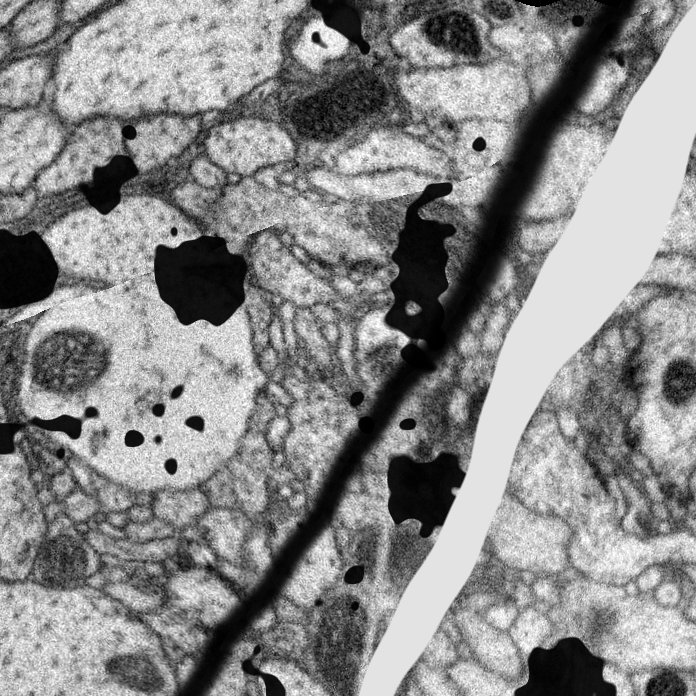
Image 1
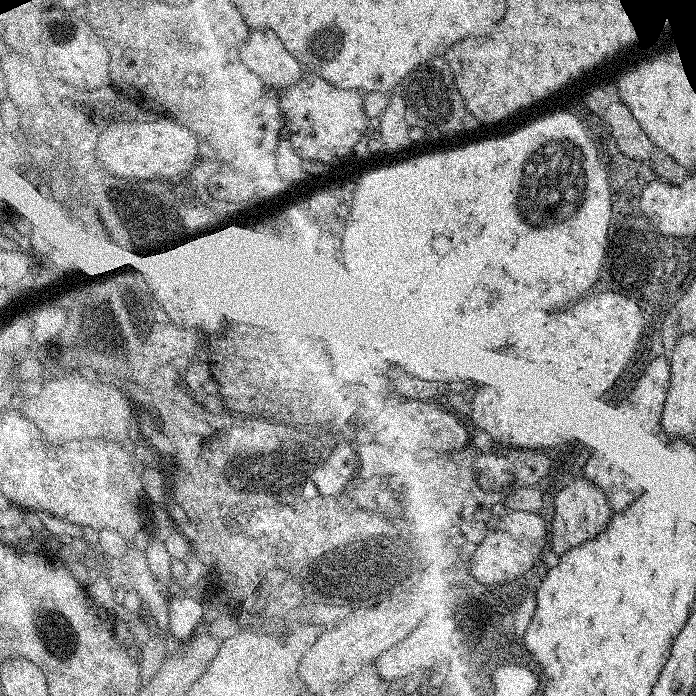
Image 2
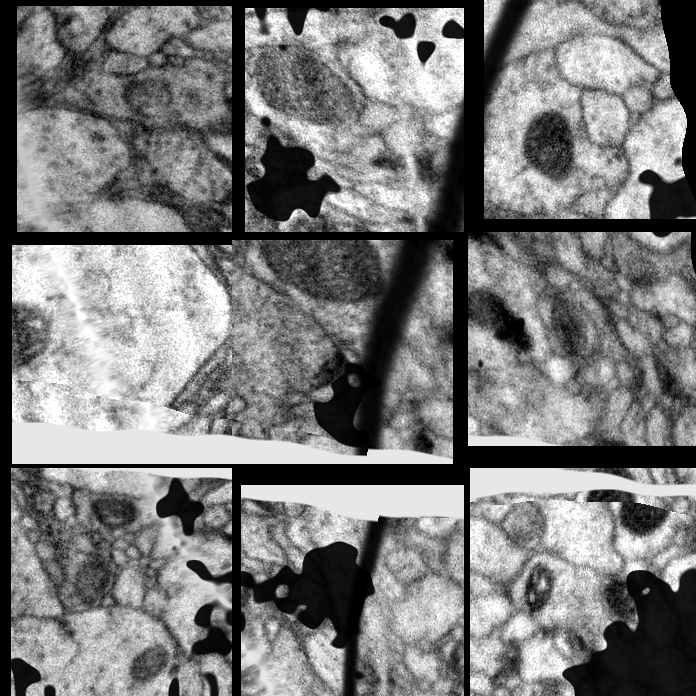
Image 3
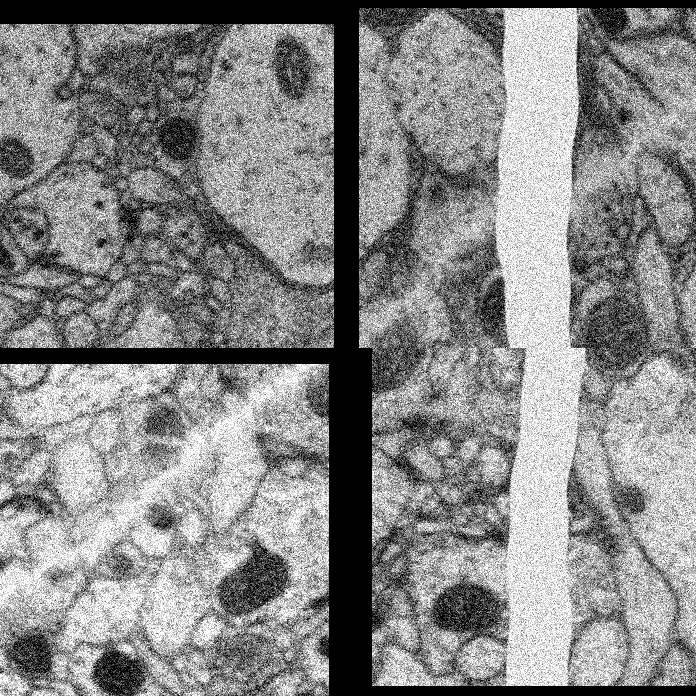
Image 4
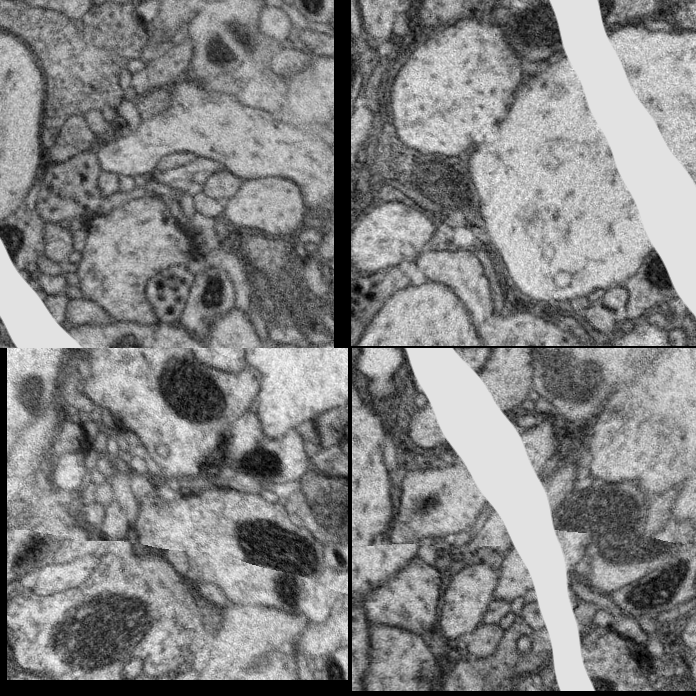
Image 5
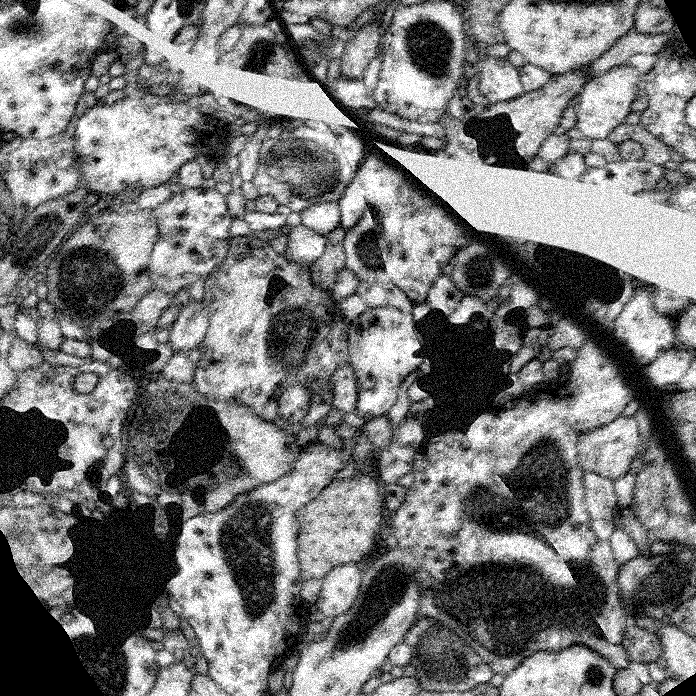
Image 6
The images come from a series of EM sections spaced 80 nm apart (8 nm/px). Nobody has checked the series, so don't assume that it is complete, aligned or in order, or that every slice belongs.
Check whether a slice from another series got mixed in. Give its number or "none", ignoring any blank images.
6

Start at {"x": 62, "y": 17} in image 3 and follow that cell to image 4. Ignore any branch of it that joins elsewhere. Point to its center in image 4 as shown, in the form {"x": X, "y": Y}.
{"x": 691, "y": 142}

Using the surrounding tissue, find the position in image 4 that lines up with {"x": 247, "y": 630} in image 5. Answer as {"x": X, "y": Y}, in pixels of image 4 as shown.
{"x": 242, "y": 463}

